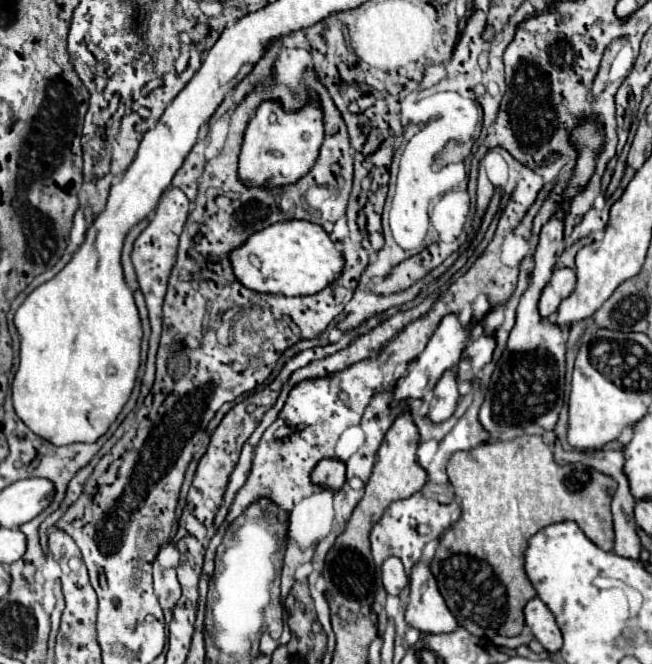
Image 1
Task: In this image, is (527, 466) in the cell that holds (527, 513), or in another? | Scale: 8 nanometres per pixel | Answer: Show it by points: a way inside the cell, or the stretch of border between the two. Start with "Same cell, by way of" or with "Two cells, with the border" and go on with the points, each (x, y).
Same cell, by way of (523, 490)

